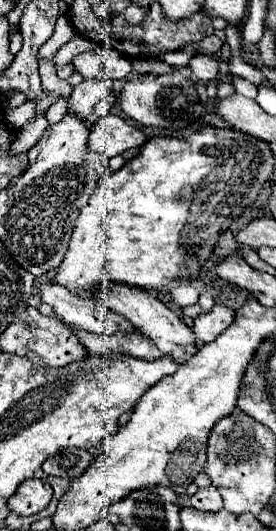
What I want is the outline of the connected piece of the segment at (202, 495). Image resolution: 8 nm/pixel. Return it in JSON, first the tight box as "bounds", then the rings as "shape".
{"bounds":[191,486,223,512],"shape":[[[207,486],[207,488],[199,488],[191,496],[191,506],[205,512],[217,512],[223,508],[223,498],[215,486]]]}

